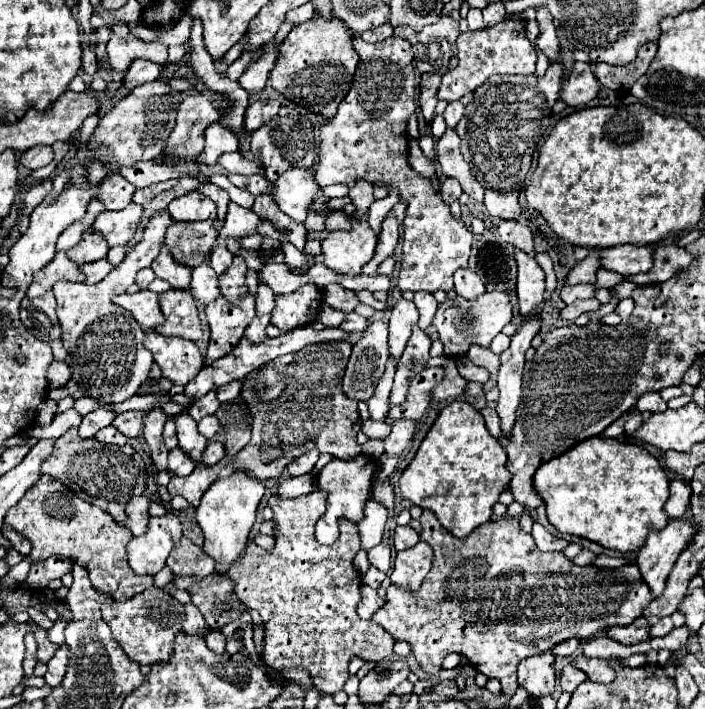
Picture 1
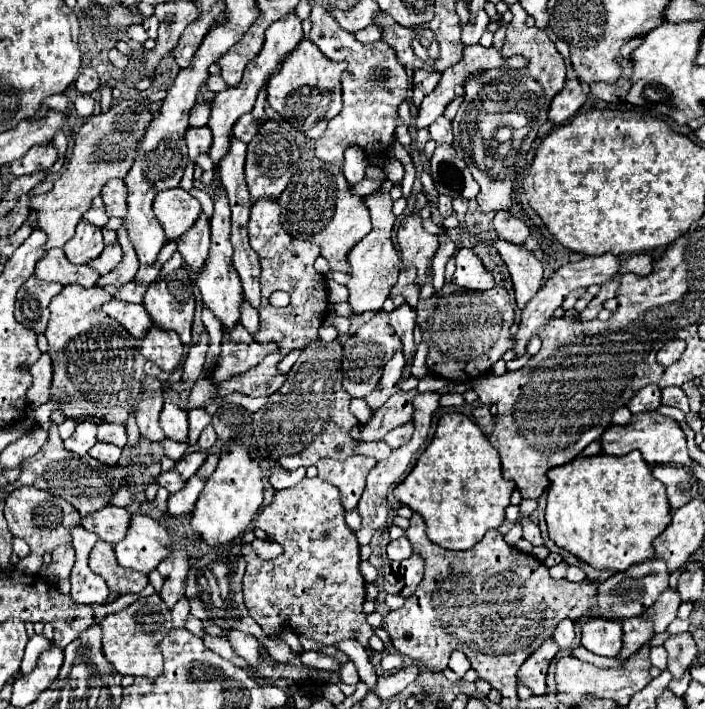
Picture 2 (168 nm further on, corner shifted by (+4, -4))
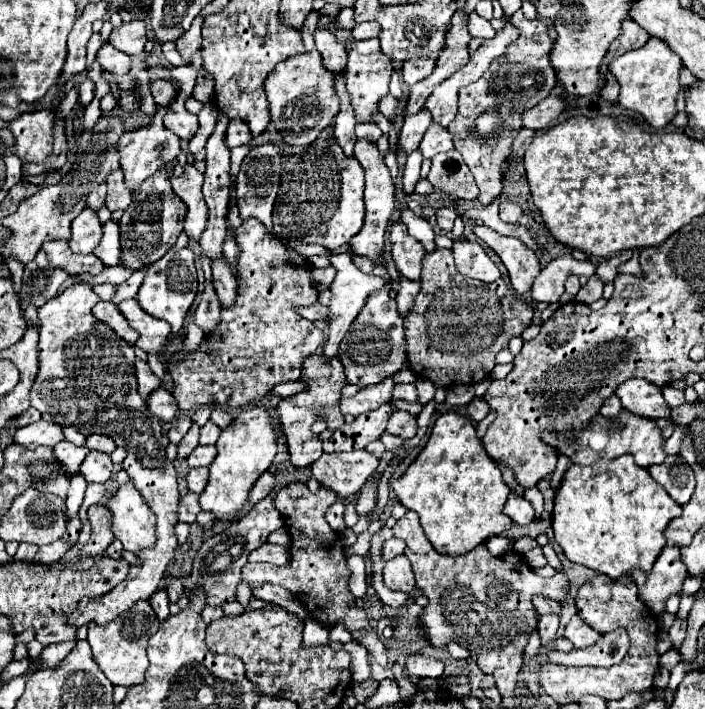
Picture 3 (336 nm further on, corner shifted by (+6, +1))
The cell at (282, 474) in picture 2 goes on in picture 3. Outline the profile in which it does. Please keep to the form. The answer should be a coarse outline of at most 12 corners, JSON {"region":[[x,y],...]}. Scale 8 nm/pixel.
{"region":[[267,471],[251,489],[251,501],[259,503],[275,489],[275,473]]}

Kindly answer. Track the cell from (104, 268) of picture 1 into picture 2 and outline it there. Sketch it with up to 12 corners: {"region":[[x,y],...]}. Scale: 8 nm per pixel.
{"region":[[117,244],[105,246],[89,266],[103,276],[121,260],[123,250]]}

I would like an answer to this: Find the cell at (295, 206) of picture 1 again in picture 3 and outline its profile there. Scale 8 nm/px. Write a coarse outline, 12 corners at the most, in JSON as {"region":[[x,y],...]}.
{"region":[[255,217],[235,307],[183,363],[179,409],[247,407],[325,343],[309,261]]}

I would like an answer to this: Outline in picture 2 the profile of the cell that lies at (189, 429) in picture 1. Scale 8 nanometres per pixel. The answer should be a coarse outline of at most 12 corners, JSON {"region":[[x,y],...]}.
{"region":[[177,404],[161,410],[167,438],[187,442],[187,412]]}

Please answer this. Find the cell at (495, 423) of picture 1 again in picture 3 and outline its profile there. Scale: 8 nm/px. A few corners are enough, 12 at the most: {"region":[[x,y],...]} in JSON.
{"region":[[475,397],[467,405],[467,413],[479,423],[487,417],[487,401]]}

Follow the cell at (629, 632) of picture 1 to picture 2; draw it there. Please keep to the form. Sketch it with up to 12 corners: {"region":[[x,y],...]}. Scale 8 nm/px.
{"region":[[591,618],[581,646],[599,656],[621,652],[621,622]]}

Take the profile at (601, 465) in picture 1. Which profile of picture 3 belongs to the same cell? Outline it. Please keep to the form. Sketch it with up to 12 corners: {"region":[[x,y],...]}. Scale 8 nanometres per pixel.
{"region":[[631,455],[573,463],[553,537],[619,579],[653,567],[681,505]]}

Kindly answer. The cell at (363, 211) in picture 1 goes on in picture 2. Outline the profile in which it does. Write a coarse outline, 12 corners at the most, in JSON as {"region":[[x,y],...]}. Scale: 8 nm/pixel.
{"region":[[357,146],[345,150],[345,178],[359,184],[367,158]]}

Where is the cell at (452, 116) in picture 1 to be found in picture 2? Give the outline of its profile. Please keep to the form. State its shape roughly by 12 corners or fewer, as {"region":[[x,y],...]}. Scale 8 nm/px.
{"region":[[439,116],[429,126],[429,136],[437,144],[453,144],[451,122]]}

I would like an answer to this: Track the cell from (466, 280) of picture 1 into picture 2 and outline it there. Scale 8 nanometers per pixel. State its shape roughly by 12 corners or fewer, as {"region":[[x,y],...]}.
{"region":[[461,248],[455,256],[455,284],[469,290],[495,286],[473,250]]}

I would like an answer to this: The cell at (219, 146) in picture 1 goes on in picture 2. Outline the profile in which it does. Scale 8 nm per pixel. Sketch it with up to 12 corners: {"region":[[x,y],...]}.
{"region":[[187,128],[185,142],[189,158],[209,150],[211,130]]}

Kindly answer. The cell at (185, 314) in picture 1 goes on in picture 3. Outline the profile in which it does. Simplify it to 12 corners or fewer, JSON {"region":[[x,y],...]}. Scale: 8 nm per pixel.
{"region":[[193,253],[149,265],[137,301],[179,335],[197,293]]}

